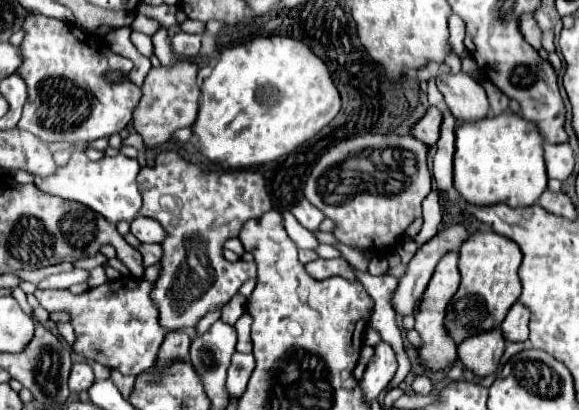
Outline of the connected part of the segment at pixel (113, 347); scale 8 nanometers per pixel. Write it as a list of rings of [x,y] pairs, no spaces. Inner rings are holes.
[[[119,277],[107,281],[81,295],[73,295],[69,289],[63,291],[35,291],[41,307],[47,311],[69,311],[73,315],[73,329],[77,341],[73,351],[93,359],[109,369],[119,369],[125,375],[139,375],[157,361],[157,351],[167,335],[167,329],[159,323],[159,309],[151,299],[153,283],[137,277]]]

